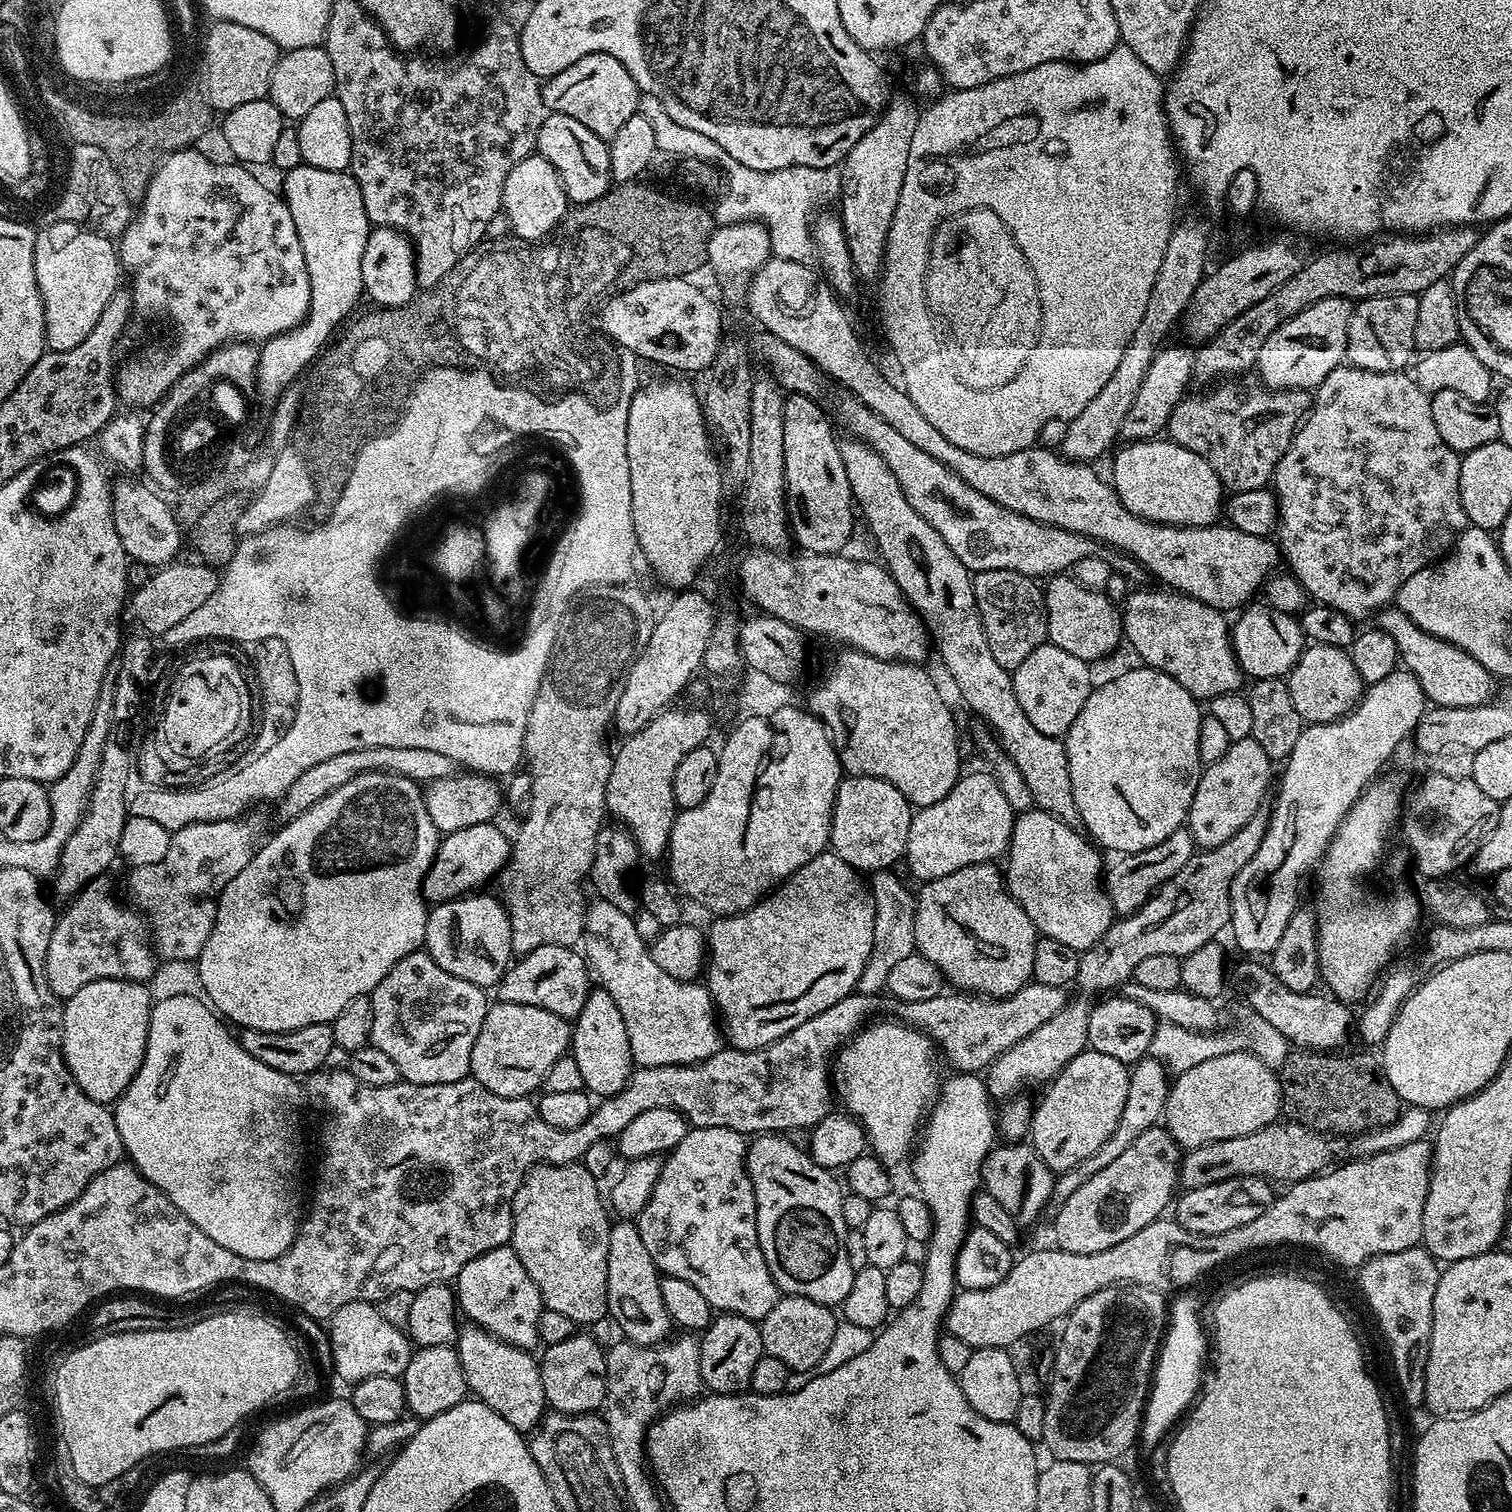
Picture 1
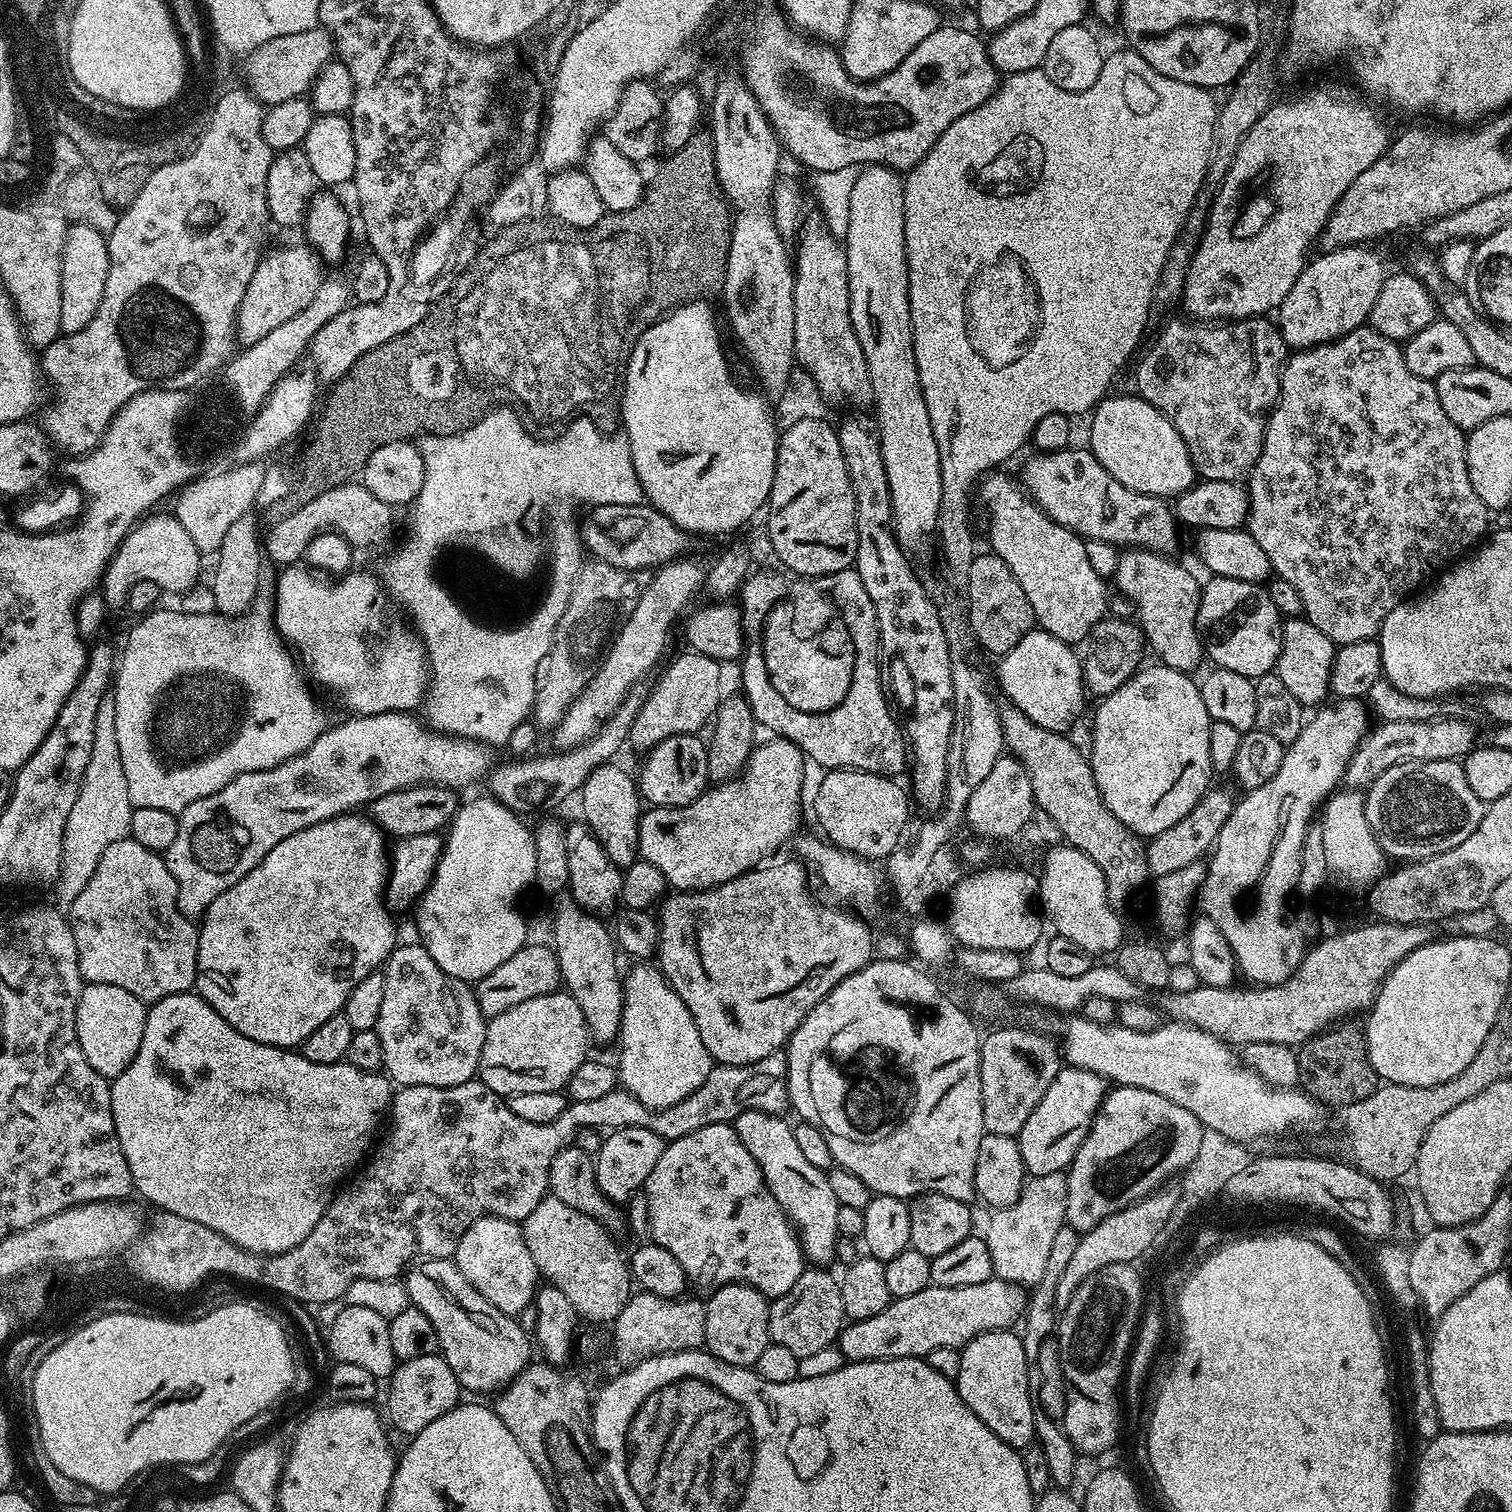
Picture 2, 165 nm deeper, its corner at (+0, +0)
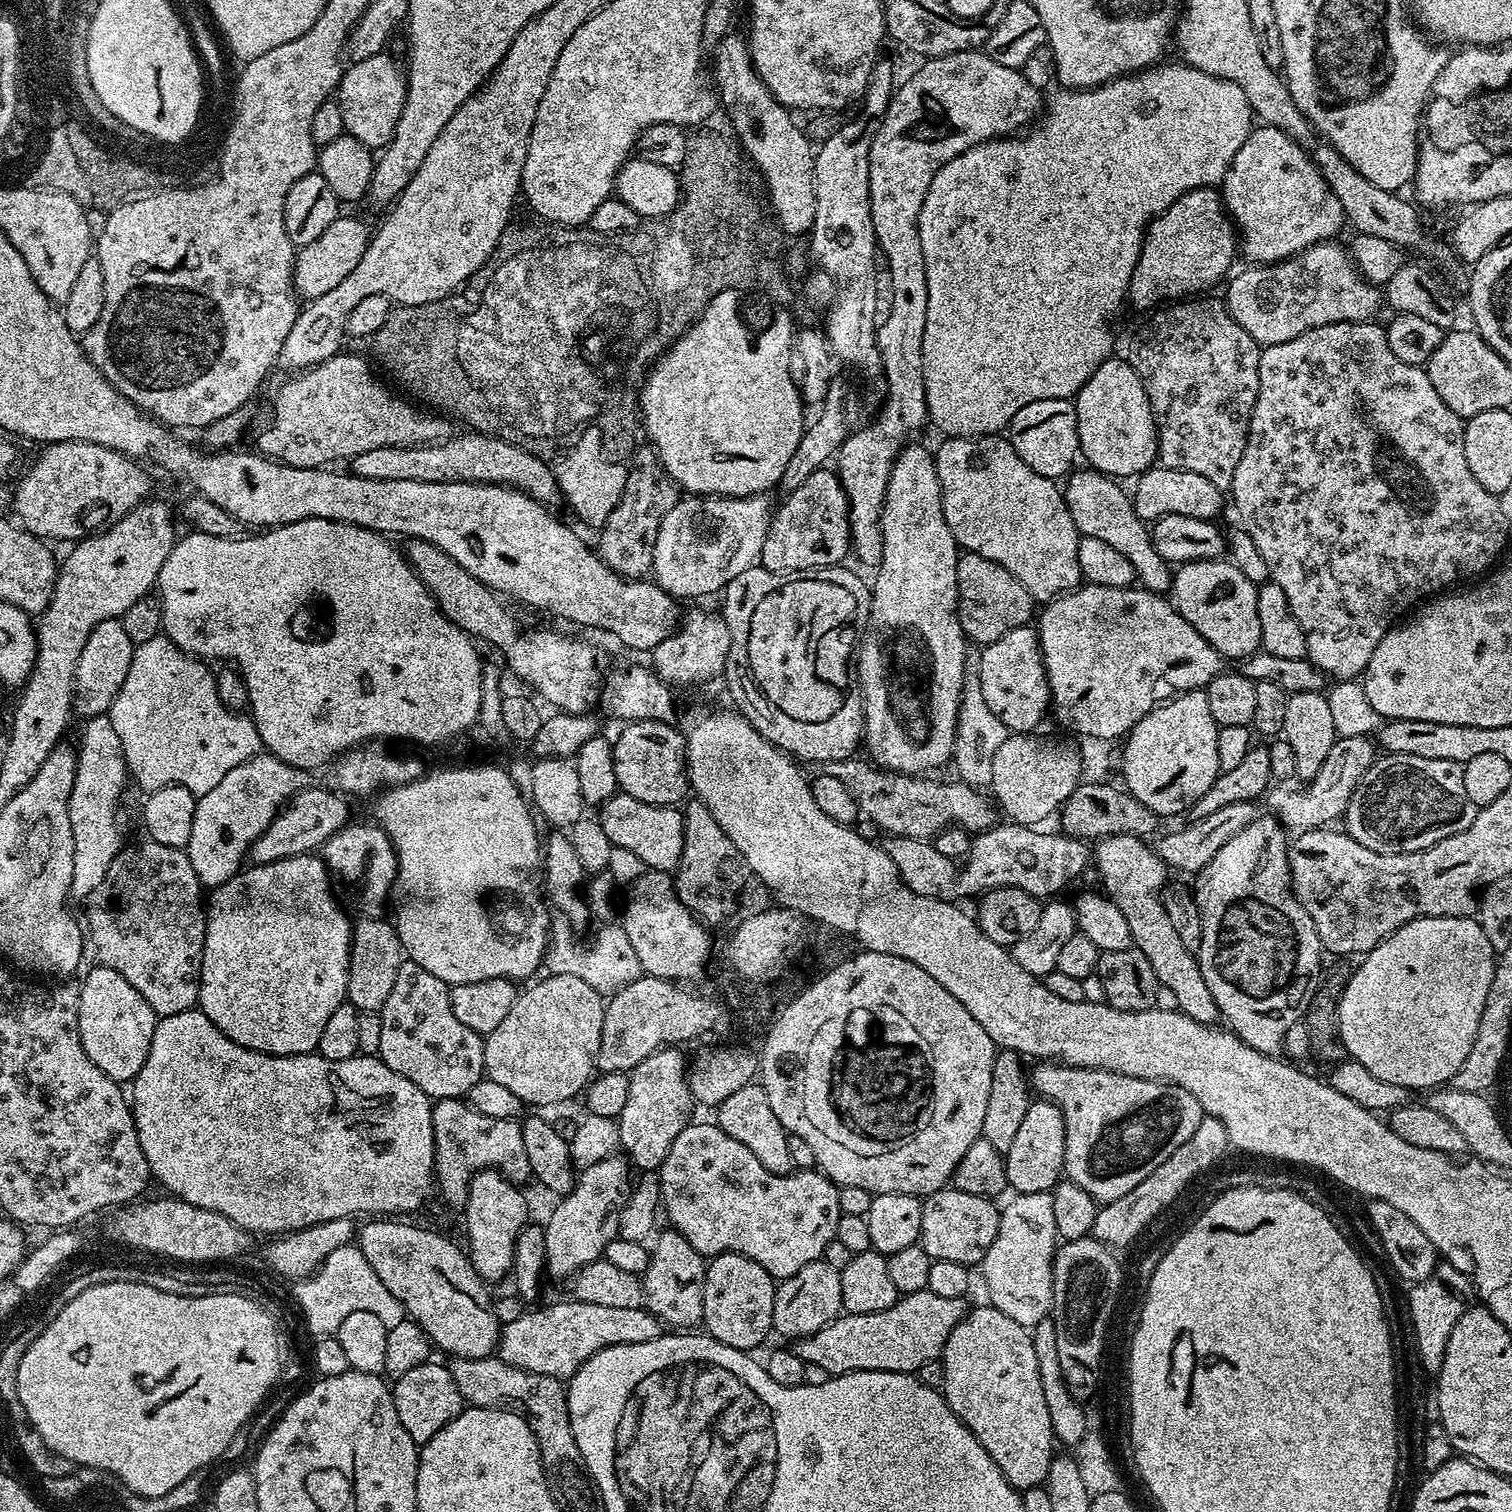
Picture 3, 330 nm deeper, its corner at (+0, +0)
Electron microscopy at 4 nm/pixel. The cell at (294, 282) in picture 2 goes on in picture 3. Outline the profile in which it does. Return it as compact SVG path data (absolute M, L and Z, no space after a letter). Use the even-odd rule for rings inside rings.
M341 214L337 216L330 226L326 226L322 238L314 238L305 248L299 249L296 253L296 262L292 266L292 286L297 297L305 301L322 298L346 278L362 262L362 256L366 254L366 248L370 241L370 228L360 220L352 216Z

